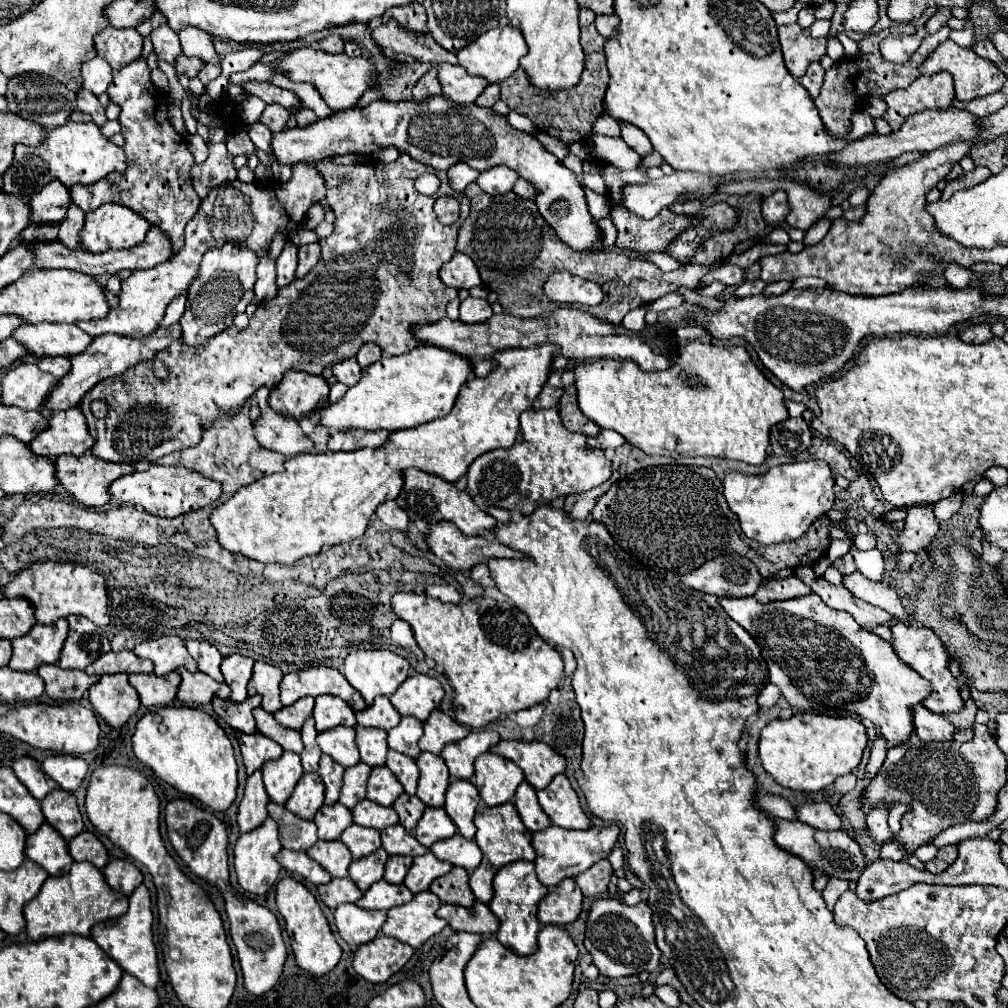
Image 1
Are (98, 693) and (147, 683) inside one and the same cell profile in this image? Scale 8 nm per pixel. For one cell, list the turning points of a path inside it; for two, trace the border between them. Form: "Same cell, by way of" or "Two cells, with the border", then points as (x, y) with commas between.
Two cells, with the border (129, 675), (129, 682), (135, 687), (135, 690), (138, 692), (139, 700), (141, 701), (142, 705)

